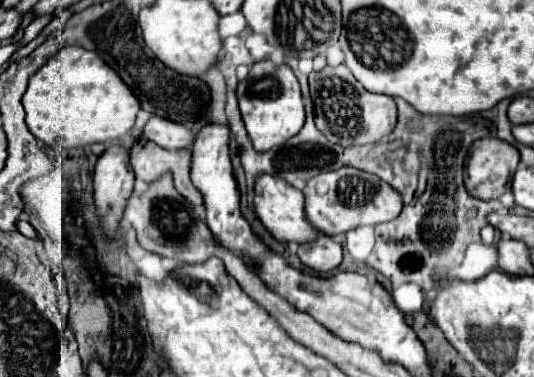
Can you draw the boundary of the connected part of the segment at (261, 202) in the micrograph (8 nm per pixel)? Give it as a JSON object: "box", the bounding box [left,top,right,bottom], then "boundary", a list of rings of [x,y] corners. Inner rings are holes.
{"box":[254,173,318,243],"boundary":[[[268,173],[256,175],[254,183],[254,209],[258,219],[266,225],[266,229],[278,239],[278,241],[294,241],[294,243],[306,243],[318,237],[316,229],[306,221],[304,217],[304,195],[302,191],[294,189],[290,183],[284,183],[284,179]]]}

